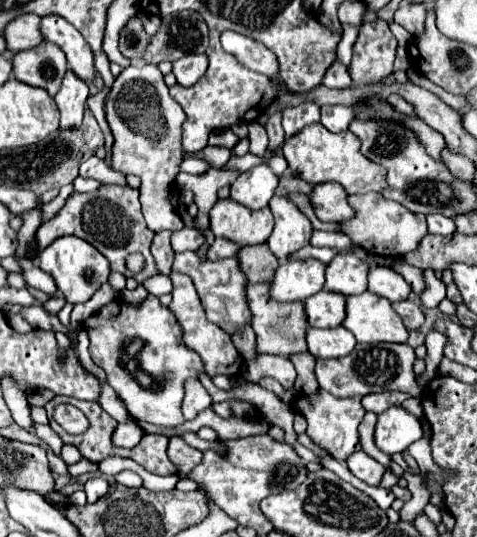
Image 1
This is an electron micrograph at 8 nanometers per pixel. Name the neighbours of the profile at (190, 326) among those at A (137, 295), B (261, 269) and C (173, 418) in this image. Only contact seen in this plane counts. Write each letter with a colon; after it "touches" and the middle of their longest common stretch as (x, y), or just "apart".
A: apart
B: apart
C: touches (185, 342)

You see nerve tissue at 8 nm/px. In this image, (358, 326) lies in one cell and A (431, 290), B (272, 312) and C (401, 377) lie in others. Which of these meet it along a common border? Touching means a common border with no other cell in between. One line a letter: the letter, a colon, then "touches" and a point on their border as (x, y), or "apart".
A: apart
B: apart
C: touches (381, 341)

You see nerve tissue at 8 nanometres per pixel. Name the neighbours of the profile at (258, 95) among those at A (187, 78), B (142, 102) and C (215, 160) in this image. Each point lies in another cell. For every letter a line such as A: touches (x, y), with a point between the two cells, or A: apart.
A: touches (198, 79)
B: touches (184, 119)
C: touches (194, 152)

